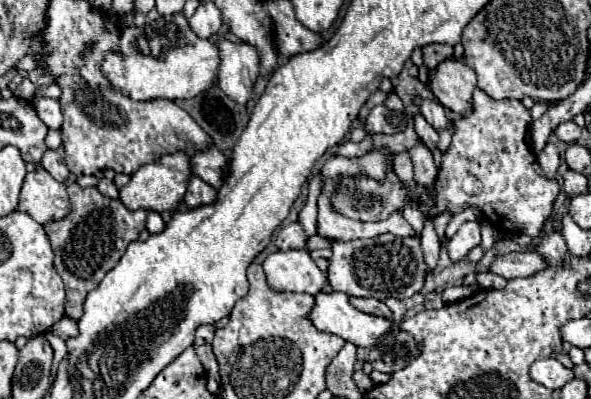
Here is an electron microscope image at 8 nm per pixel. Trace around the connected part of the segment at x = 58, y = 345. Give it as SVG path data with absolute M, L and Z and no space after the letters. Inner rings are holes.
M48 331L44 337L46 337L46 341L50 343L50 347L52 347L54 351L50 377L52 383L56 378L58 363L60 363L60 361L66 357L66 343L64 343L64 339L62 339L62 337L58 337L58 335L50 333L50 331Z

